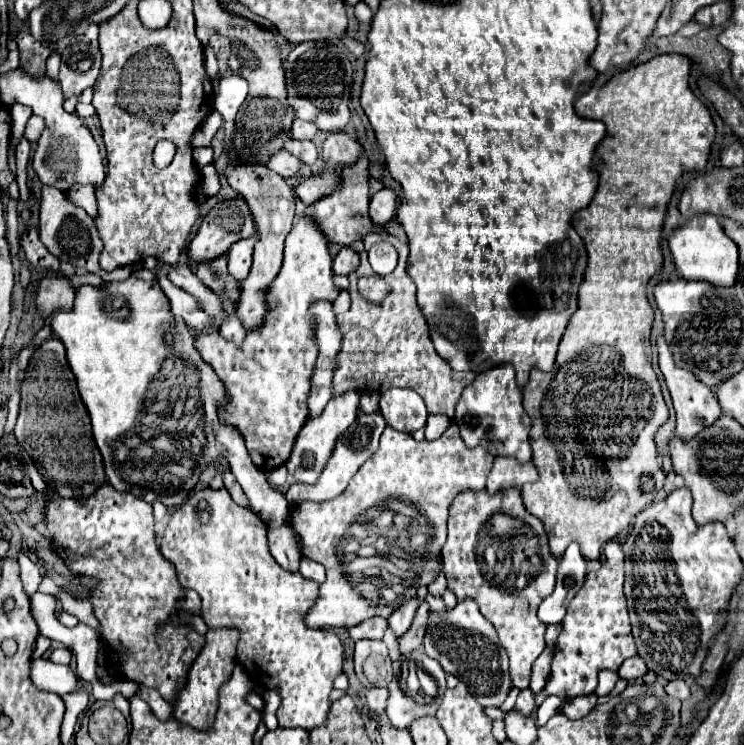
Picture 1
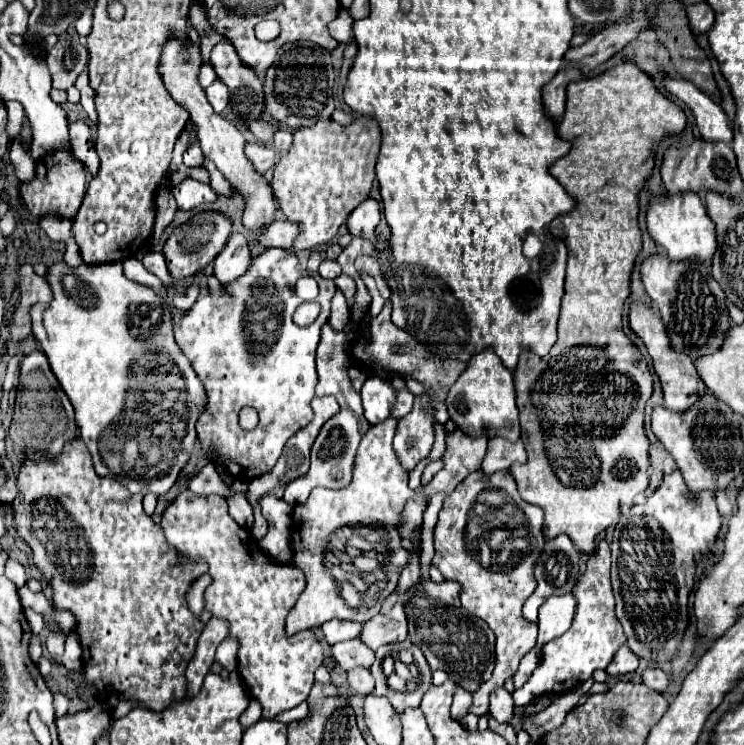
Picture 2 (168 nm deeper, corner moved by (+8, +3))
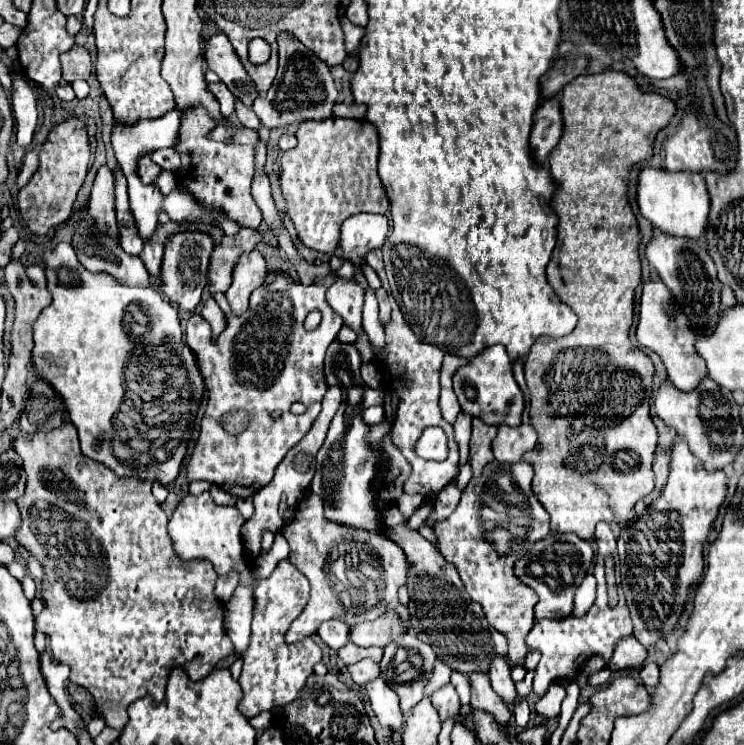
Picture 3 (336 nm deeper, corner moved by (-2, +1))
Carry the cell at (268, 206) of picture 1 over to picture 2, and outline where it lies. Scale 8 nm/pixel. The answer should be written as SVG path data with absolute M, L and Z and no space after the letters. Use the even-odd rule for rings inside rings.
M169 41L161 55L159 73L161 73L163 83L165 83L167 91L171 93L171 97L177 99L177 103L181 103L189 111L191 121L197 125L197 139L203 149L203 155L215 163L215 167L225 175L225 179L229 179L231 187L245 199L243 227L253 235L253 239L255 239L253 243L259 245L257 235L261 235L261 231L265 231L267 223L273 223L273 217L277 211L277 197L273 195L271 183L263 175L257 175L253 163L249 163L249 157L243 151L245 149L243 133L233 123L229 123L225 117L217 115L213 111L213 107L209 105L205 91L201 89L201 85L197 81L201 63L203 63L201 53L193 43L189 45L189 49L183 49L177 41Z

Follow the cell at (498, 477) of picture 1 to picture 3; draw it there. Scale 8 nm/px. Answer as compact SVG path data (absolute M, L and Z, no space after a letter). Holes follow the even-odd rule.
M521 423L517 427L499 425L499 431L493 439L493 455L497 461L515 463L521 461L525 451L531 451L537 443L537 433L531 425Z

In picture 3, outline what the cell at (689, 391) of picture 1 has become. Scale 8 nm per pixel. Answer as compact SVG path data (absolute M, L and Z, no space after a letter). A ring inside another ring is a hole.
M651 271L651 281L643 285L641 305L639 305L639 325L637 325L637 341L655 351L669 375L669 381L677 389L695 389L703 377L707 377L705 361L695 351L695 333L687 321L687 315L683 309L679 309L679 303L675 297L671 297L671 291L663 285L663 281L657 277L655 271Z

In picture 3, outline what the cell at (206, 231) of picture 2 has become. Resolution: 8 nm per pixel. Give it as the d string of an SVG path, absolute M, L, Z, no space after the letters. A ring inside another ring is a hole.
M185 231L171 235L165 241L165 253L163 253L163 269L161 269L161 291L167 295L167 299L179 309L191 313L199 301L203 287L207 283L207 267L209 257L213 251L213 239L199 231Z

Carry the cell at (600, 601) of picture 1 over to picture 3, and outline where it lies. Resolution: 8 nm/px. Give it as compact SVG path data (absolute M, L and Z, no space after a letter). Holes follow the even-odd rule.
M601 521L595 529L595 541L597 541L597 559L595 559L595 577L597 577L597 599L591 605L591 609L583 615L583 617L567 617L561 621L539 621L529 637L529 649L531 651L539 651L541 659L539 665L535 669L535 677L533 677L533 691L537 695L543 695L551 683L569 677L569 675L577 675L581 665L593 657L593 655L603 655L605 661L609 661L609 657L613 655L615 643L623 637L629 637L633 633L633 625L631 625L631 617L629 617L629 609L627 607L615 607L611 609L607 605L607 587L605 587L605 571L603 571L603 559L605 555L613 555L617 553L617 539L609 527L609 523Z

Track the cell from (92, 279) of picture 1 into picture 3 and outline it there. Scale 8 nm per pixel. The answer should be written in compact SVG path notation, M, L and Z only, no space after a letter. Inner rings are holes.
M41 265L27 267L27 277L31 279L31 283L35 283L35 287L45 287L45 271Z

